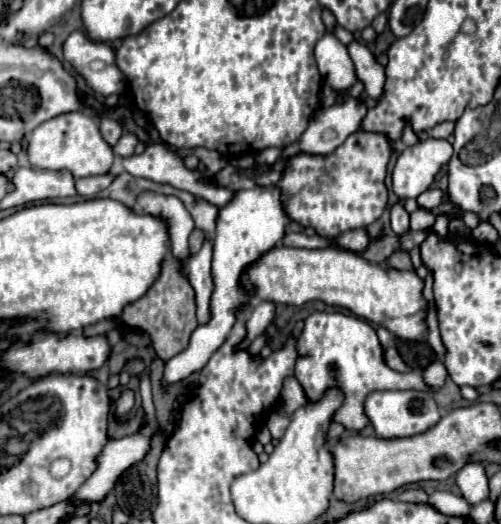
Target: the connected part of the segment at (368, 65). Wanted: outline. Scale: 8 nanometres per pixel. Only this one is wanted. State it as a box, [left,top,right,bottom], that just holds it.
[348,41,384,99]

